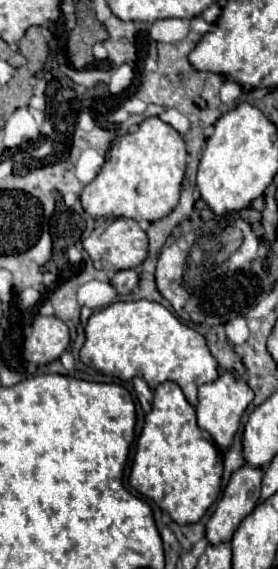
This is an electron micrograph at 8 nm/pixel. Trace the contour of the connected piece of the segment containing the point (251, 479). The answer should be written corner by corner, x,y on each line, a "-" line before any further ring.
242,466
238,472
232,474
212,518
206,524
206,538
208,544
216,546
218,542
230,542
238,522
254,510
260,498
260,482
262,470
254,466

